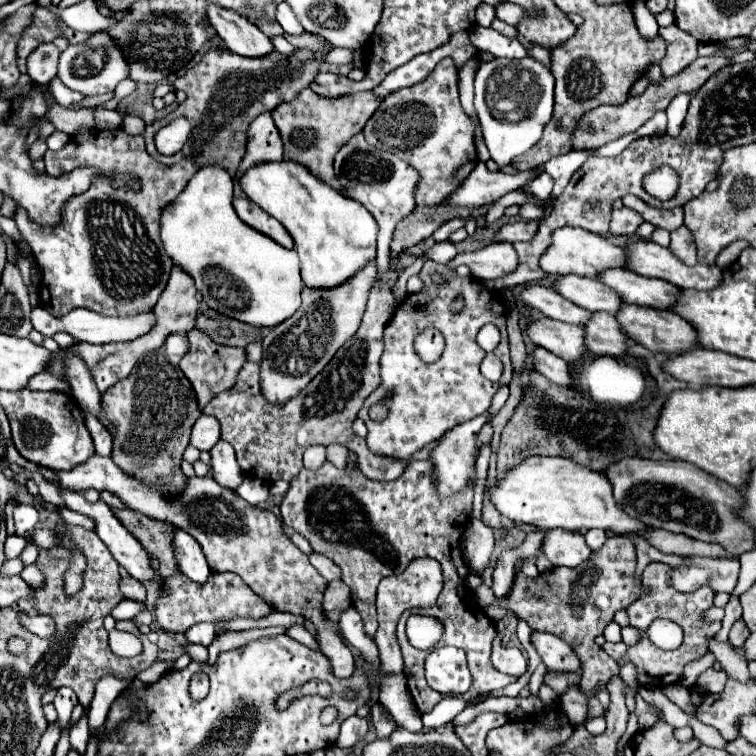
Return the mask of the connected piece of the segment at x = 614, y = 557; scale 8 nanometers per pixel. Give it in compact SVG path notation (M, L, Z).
M613 536L613 538L607 538L607 542L601 546L601 550L591 552L589 560L585 560L585 564L579 564L577 568L553 568L547 574L539 574L537 578L527 578L525 574L519 572L513 580L511 590L507 592L507 596L503 600L497 600L492 589L484 583L474 590L474 595L482 608L490 604L509 608L509 610L517 612L517 616L521 620L525 620L531 626L531 630L549 632L549 634L555 634L555 636L567 640L581 658L581 682L579 682L579 686L589 698L593 698L593 690L597 688L597 684L607 684L609 678L619 674L619 664L613 658L609 658L603 652L603 648L597 646L593 640L599 634L603 634L605 626L611 622L611 618L617 610L627 608L645 592L643 584L637 584L635 574L631 574L631 568L635 568L635 562L637 562L635 560L635 546L633 546L631 538L629 536Z

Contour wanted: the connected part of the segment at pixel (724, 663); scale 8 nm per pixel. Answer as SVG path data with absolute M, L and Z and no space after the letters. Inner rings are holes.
M711 638L709 648L717 656L717 662L721 664L721 670L727 676L731 676L733 680L739 680L739 682L751 680L749 670L747 670L747 660L743 656L739 656L733 648L729 648L729 644L721 644L715 638Z

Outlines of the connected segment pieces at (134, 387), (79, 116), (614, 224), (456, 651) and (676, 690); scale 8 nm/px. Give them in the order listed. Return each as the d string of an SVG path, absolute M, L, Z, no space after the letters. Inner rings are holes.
M175 334L169 336L159 350L141 356L131 374L107 390L99 416L99 422L113 436L111 460L125 474L145 484L161 486L165 496L179 496L187 486L181 460L189 446L189 432L201 416L195 392L179 368L179 360L185 352L187 334Z
M51 104L51 112L47 118L55 124L59 132L65 132L67 136L77 134L81 128L91 128L95 130L95 108L83 108L79 112L73 112L69 108L63 108L59 104Z
M629 208L613 210L611 222L609 222L609 234L613 234L613 236L633 236L641 222L643 222L643 218L637 212L631 212Z
M435 648L425 660L427 684L441 694L463 694L471 686L467 656L461 648Z
M667 686L661 690L673 704L681 706L687 714L695 714L695 708L689 704L689 690L687 688L679 688L679 686Z

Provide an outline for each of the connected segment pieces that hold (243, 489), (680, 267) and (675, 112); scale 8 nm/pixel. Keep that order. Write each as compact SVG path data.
M247 476L247 478L241 482L241 486L237 488L237 494L239 494L243 500L247 500L249 504L255 506L255 504L267 500L267 496L269 496L269 484L263 482L263 480L257 478L257 476Z
M633 240L625 246L625 252L627 252L627 268L633 270L633 272L639 272L641 276L651 276L651 278L661 278L661 280L667 280L683 290L713 290L721 284L723 280L723 270L719 266L703 266L703 264L697 264L697 266L687 266L683 264L669 248L663 248L655 242L649 242L649 240Z
M681 94L681 96L675 96L669 104L669 108L665 110L667 112L667 134L669 136L679 136L681 128L683 128L683 120L685 120L685 114L687 114L687 106L689 106L689 100L691 100L693 94Z

